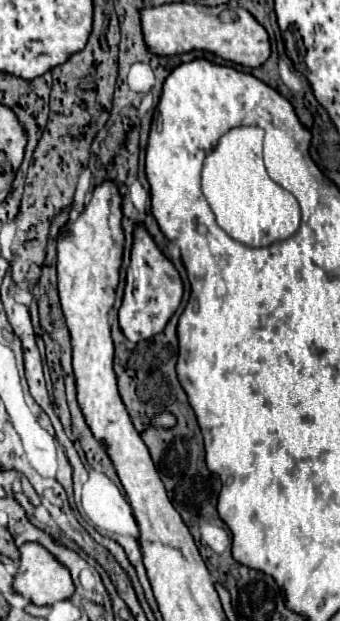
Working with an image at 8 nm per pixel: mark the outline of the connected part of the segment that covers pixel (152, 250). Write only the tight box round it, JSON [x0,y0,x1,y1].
[120,222,184,342]

